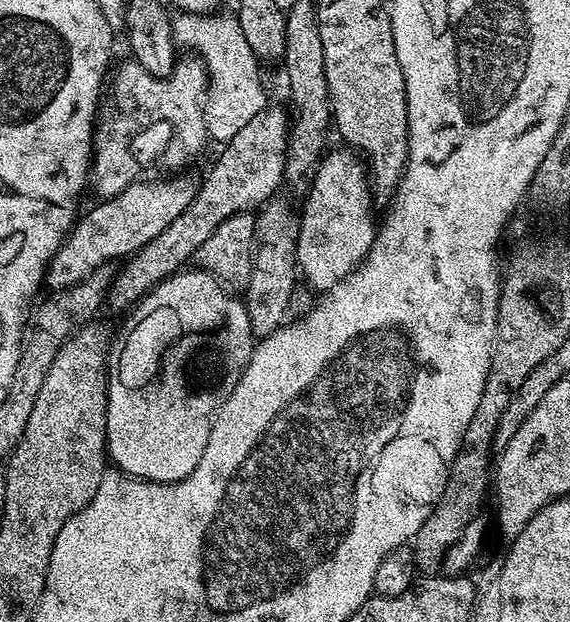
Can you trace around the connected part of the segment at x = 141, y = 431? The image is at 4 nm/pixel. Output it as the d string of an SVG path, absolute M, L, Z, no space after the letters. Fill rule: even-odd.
M201 269L187 270L180 270L163 280L157 286L157 295L153 301L161 303L173 299L177 305L167 303L161 307L195 307L195 327L187 327L187 333L207 325L207 329L211 329L211 339L169 339L177 333L179 325L183 329L185 321L179 319L181 315L177 315L173 309L157 309L149 317L132 322L119 352L116 355L114 352L107 369L107 454L110 462L115 462L122 474L146 479L148 483L176 483L197 469L197 461L201 461L201 453L205 453L213 416L228 393L234 389L253 350L246 306L240 300L238 303L222 295L219 292L221 283L216 276Z

